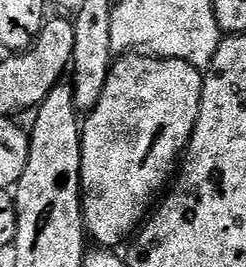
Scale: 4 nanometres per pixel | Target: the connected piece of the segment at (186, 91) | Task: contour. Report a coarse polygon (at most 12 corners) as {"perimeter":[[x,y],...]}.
{"perimeter":[[113,60],[81,124],[82,217],[118,249],[194,136],[203,78]]}

